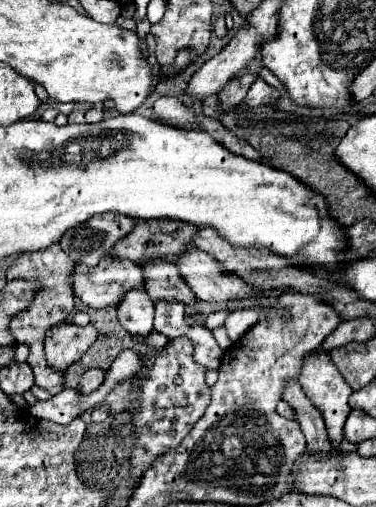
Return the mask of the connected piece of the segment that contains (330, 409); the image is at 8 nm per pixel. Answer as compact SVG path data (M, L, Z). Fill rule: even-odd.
M317 351L313 355L307 355L303 361L303 371L299 373L299 383L301 383L303 391L307 393L307 397L321 411L325 425L327 425L327 435L329 435L331 447L339 447L343 441L343 425L351 411L351 407L347 405L347 399L353 393L353 389L343 379L343 375L339 375L337 367L331 363L331 359L327 359L327 355L329 355L329 351Z

